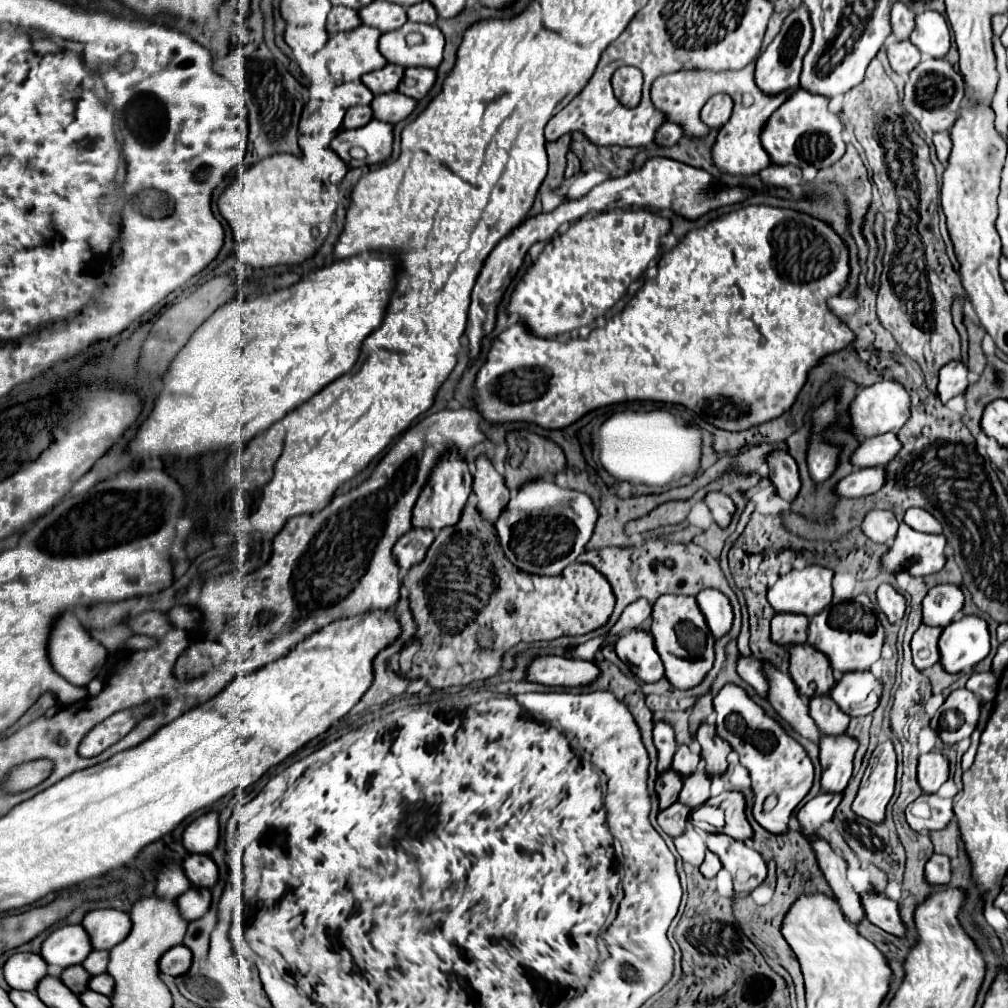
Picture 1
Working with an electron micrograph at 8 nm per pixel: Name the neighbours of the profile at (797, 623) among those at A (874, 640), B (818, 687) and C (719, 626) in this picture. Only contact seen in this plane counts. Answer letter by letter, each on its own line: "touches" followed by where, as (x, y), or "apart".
A: touches (806, 630)
B: touches (797, 643)
C: apart

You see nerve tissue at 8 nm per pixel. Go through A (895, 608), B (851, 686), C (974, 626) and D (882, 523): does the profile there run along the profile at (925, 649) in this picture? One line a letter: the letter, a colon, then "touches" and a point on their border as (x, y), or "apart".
A: apart
B: apart
C: touches (938, 645)
D: apart

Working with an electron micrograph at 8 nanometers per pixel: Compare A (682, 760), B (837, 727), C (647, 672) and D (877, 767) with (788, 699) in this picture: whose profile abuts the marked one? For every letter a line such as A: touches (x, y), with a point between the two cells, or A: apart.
A: apart
B: touches (812, 717)
C: apart
D: apart

